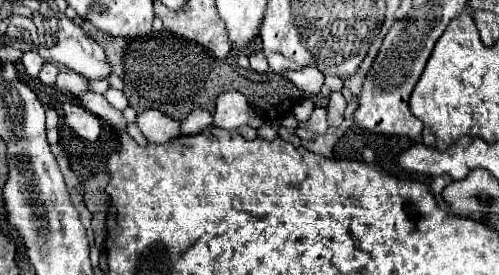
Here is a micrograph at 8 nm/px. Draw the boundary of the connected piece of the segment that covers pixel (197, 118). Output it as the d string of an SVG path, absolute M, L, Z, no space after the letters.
M193 110L187 114L187 118L181 120L181 134L199 134L203 132L205 128L209 128L213 122L213 116L207 112L207 110Z

